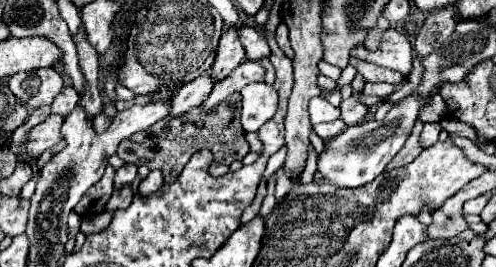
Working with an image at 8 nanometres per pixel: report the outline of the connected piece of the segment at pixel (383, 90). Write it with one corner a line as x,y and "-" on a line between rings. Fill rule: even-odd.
367,84
365,86
365,92
367,94
377,94
381,98
385,98
385,96
389,96
391,92
395,92
399,88
401,88
401,84
399,86
391,86
391,84

